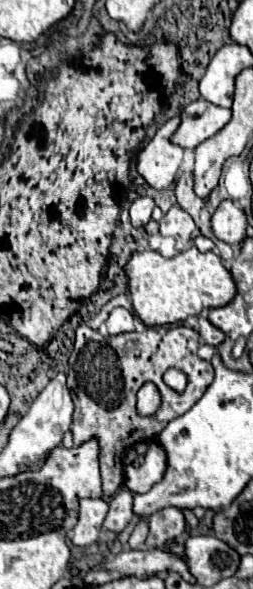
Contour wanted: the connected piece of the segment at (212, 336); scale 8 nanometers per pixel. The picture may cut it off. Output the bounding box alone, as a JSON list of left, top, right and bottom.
[199,313,225,345]

